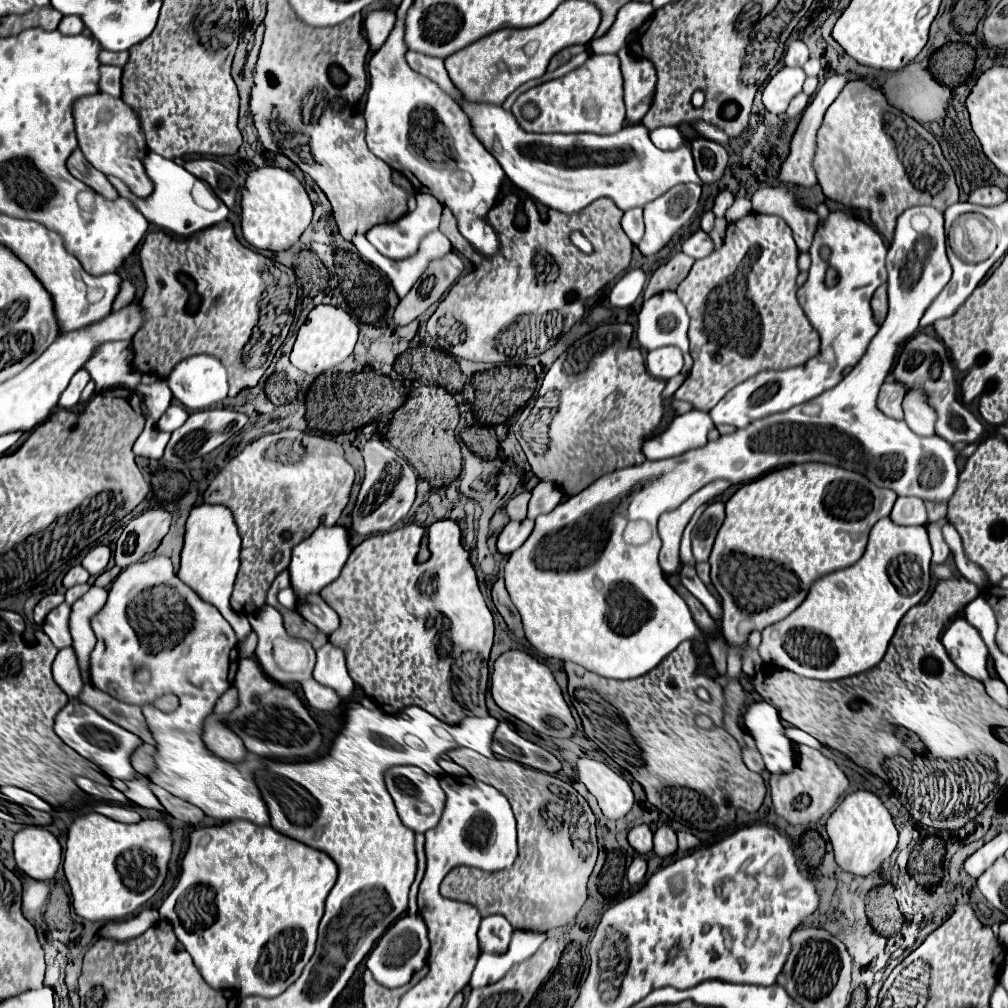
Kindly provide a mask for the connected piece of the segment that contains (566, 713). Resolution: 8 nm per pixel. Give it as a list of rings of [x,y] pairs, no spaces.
[[[508,650],[496,660],[490,692],[492,692],[494,702],[504,712],[526,722],[538,734],[546,734],[546,736],[554,736],[554,738],[572,738],[576,734],[576,720],[570,712],[570,706],[566,704],[566,700],[562,696],[558,682],[552,676],[550,668],[526,652]]]

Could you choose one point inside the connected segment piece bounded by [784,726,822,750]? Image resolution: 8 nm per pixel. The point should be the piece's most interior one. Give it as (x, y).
(795, 735)

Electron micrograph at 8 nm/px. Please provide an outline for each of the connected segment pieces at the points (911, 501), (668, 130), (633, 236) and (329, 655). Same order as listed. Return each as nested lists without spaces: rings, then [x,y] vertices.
[[[898,498],[890,518],[902,526],[922,526],[926,522],[926,508],[920,498]]]
[[[664,126],[664,128],[656,128],[650,132],[650,140],[656,148],[678,148],[680,144],[688,142],[682,132],[678,128],[672,126]]]
[[[632,208],[632,210],[626,210],[624,216],[622,216],[622,228],[626,232],[626,236],[638,244],[638,240],[642,238],[642,232],[644,232],[644,222],[642,222],[642,208]]]
[[[328,642],[316,652],[316,656],[318,662],[314,668],[314,678],[324,686],[334,688],[342,698],[348,698],[348,694],[354,692],[354,680],[346,670],[344,650]]]

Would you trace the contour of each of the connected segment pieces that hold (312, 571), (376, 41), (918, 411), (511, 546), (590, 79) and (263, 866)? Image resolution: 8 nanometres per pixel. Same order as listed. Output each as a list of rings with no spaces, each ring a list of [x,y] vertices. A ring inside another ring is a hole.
[[[338,524],[330,526],[330,528],[320,526],[310,538],[300,542],[292,550],[292,564],[288,568],[290,580],[292,580],[292,590],[296,594],[296,604],[302,604],[308,598],[308,594],[320,594],[324,586],[332,584],[340,576],[350,552],[352,552],[350,530],[344,526],[338,526]]]
[[[372,10],[364,18],[364,28],[367,34],[367,41],[372,53],[378,51],[386,42],[390,32],[396,24],[396,12],[394,10]]]
[[[908,390],[902,402],[904,408],[904,422],[920,436],[934,436],[936,424],[936,410],[930,406],[926,392]]]
[[[534,520],[508,522],[506,528],[502,530],[502,534],[498,536],[498,552],[506,554],[506,556],[512,554],[526,542],[526,538],[532,534],[532,530],[534,530]]]
[[[592,54],[580,68],[568,72],[562,78],[544,82],[528,92],[520,94],[512,106],[512,114],[518,118],[526,132],[594,132],[594,134],[616,134],[626,120],[622,100],[622,74],[620,62],[614,54]],[[526,102],[534,102],[540,108],[540,116],[528,122],[520,116],[520,108]]]
[[[234,820],[234,822],[226,822],[222,826],[210,826],[210,828],[196,828],[190,834],[190,848],[186,852],[186,856],[182,858],[182,870],[180,870],[180,878],[176,888],[168,894],[168,898],[162,902],[160,906],[160,916],[164,920],[168,920],[174,926],[174,932],[178,936],[178,940],[184,944],[184,948],[188,950],[188,954],[194,960],[194,966],[200,970],[202,978],[212,986],[212,988],[234,988],[238,990],[242,996],[264,996],[264,998],[274,998],[278,994],[282,994],[292,982],[298,980],[298,976],[302,974],[302,968],[308,964],[308,960],[314,954],[314,942],[318,938],[318,924],[320,918],[324,914],[324,902],[326,896],[330,894],[334,882],[336,882],[336,864],[334,860],[320,852],[314,850],[310,846],[304,846],[280,832],[276,832],[272,826],[256,826],[252,822],[244,822],[244,820]]]

